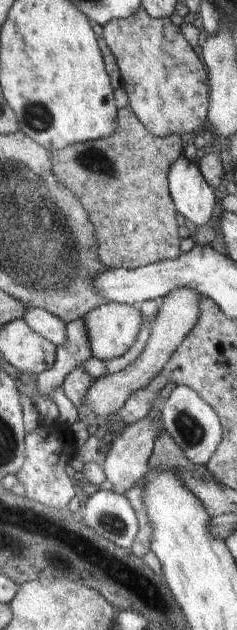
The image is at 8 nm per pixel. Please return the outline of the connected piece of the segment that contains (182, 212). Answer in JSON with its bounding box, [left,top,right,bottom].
[167,155,217,226]

